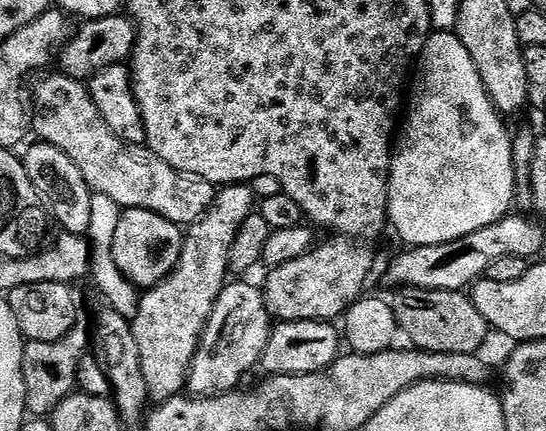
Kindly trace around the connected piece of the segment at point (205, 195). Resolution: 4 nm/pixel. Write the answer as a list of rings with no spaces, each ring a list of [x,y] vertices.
[[[61,71],[54,72],[46,75],[51,77],[44,78],[38,86],[33,86],[32,105],[36,110],[32,117],[33,132],[39,133],[37,136],[41,140],[52,143],[54,147],[60,147],[60,151],[64,151],[64,155],[68,155],[68,159],[72,159],[72,163],[80,167],[80,175],[84,175],[91,190],[99,198],[107,197],[108,200],[122,205],[123,210],[147,209],[183,227],[196,224],[213,207],[216,186],[211,181],[200,179],[200,175],[176,171],[176,167],[164,163],[164,159],[157,157],[146,145],[133,145],[116,136],[108,127],[108,123],[104,123],[100,111],[96,111],[96,103],[92,103],[89,88]]]

